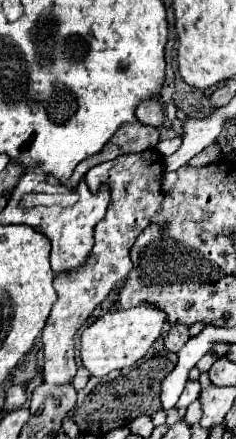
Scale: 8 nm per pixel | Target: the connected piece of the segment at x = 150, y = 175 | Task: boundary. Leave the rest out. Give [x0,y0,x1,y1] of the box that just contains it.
[42,149,164,385]

